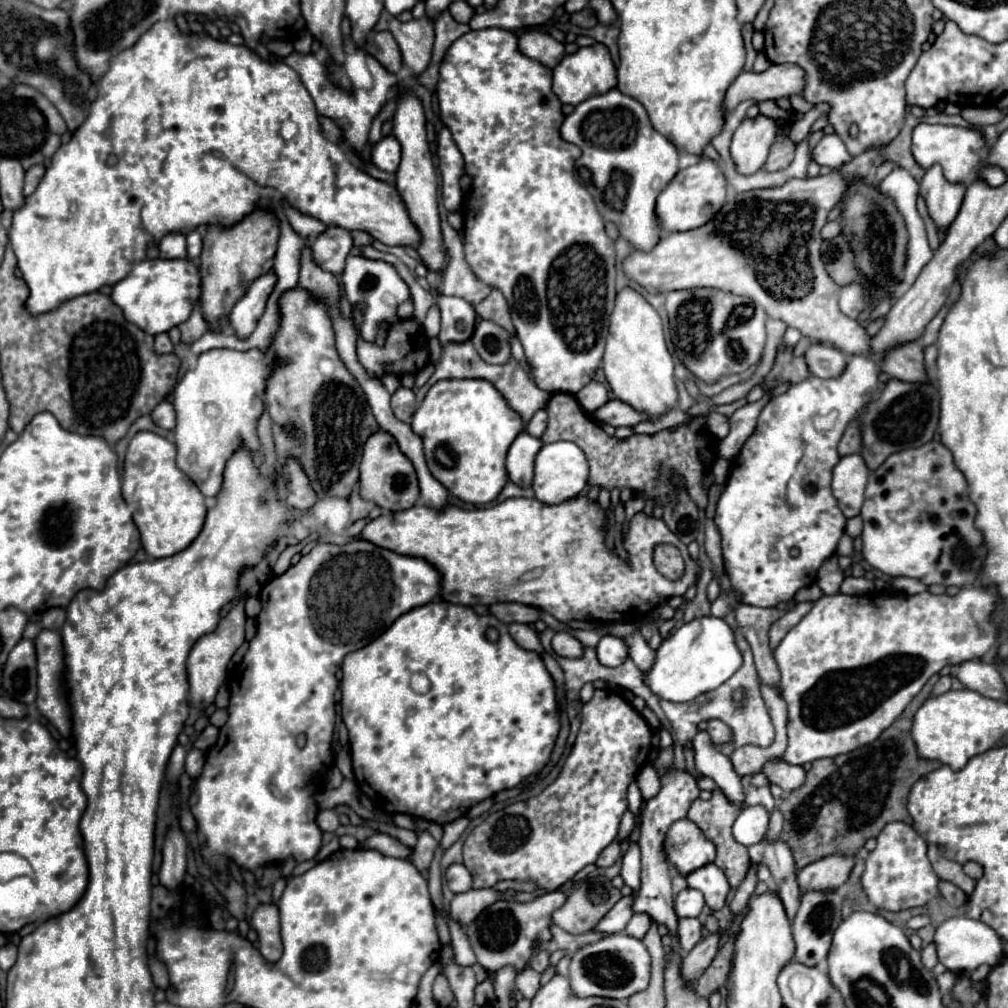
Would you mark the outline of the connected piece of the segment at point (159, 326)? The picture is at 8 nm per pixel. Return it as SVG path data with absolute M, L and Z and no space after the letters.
M145 259L133 263L131 273L113 287L111 299L115 299L119 307L123 307L123 313L127 315L127 319L131 319L131 323L147 331L149 335L159 335L187 321L193 305L199 301L199 295L201 275L197 263L189 259Z

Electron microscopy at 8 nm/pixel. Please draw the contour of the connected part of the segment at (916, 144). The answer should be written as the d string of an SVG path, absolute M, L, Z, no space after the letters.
M919 123L913 129L913 157L917 163L927 169L933 163L939 163L943 167L945 177L951 183L963 181L967 175L981 175L991 183L993 187L1005 183L1005 173L999 171L999 167L983 165L981 163L981 149L983 149L983 135L977 129L965 129L965 127L949 127L949 125L929 125L929 123Z

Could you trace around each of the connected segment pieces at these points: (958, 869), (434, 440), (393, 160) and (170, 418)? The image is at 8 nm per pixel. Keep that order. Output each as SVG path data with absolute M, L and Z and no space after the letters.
M929 847L927 855L929 855L929 861L931 861L935 873L939 875L939 879L951 881L957 887L961 887L967 895L971 895L971 891L975 889L975 881L963 873L963 865L951 861L947 857L943 857L943 853L939 851L939 847Z
M445 379L427 391L423 403L413 413L411 429L423 439L431 475L457 499L485 505L507 483L507 449L521 433L523 421L485 379Z
M389 135L389 137L383 137L371 151L371 157L373 157L373 163L381 169L381 171L387 171L387 173L395 173L397 167L399 167L399 161L401 161L401 145L399 141Z
M161 401L149 415L155 421L155 425L159 425L163 429L173 429L175 427L175 411L173 411L169 401Z

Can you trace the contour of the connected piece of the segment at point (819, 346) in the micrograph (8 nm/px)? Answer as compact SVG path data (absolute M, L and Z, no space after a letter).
M811 343L809 349L805 351L805 363L815 377L827 379L827 377L841 375L843 367L847 365L847 359L835 347L823 343Z

